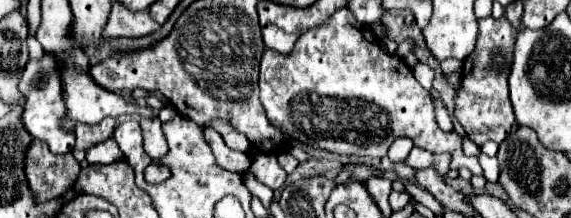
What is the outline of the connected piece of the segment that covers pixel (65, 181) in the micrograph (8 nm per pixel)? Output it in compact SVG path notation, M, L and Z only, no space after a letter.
M36 139L32 141L32 147L28 147L26 175L36 199L46 201L62 197L68 189L72 189L78 173L80 163L74 159L72 153L54 155L44 141Z

